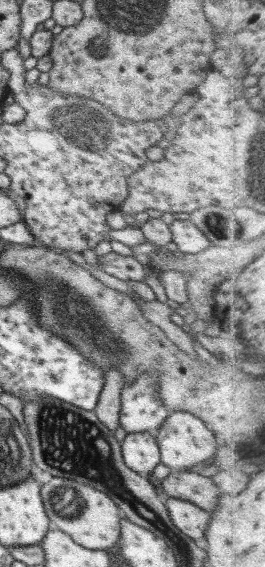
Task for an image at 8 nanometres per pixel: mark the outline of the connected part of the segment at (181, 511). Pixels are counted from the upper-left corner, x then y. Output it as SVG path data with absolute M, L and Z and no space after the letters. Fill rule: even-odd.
M169 497L165 501L169 519L181 533L188 535L190 539L198 540L204 534L206 522L208 522L209 512L200 510L198 506L191 502Z

